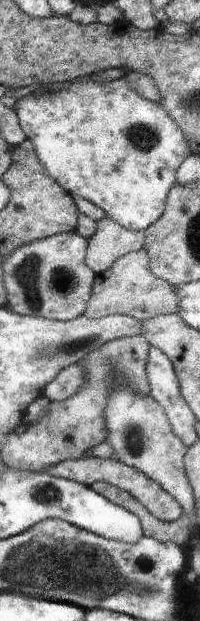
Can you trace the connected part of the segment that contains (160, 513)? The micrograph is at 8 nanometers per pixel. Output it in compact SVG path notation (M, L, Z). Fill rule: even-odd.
M103 457L71 459L59 462L59 464L47 468L47 470L43 472L57 478L83 483L88 487L97 481L116 486L133 495L155 518L165 522L177 521L183 513L182 505L178 499L171 493L168 493L155 479L146 475L143 471L137 470L135 467L127 466L125 463L115 459L104 459Z

